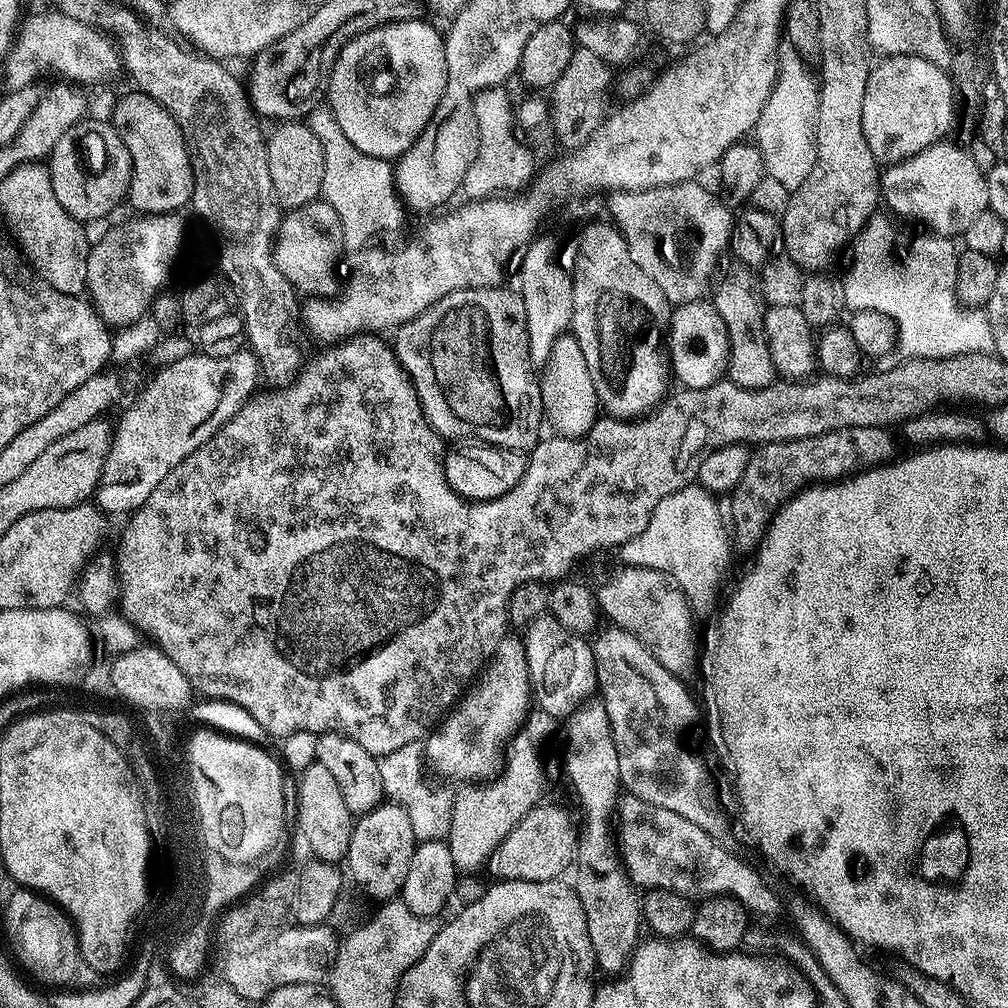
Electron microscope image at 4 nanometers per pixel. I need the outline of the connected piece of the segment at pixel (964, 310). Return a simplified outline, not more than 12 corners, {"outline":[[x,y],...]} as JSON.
{"outline":[[851,241],[845,309],[896,323],[905,357],[979,356],[986,312],[956,290],[957,241]]}

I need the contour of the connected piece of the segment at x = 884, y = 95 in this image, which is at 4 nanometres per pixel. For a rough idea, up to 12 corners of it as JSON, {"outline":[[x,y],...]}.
{"outline":[[890,56],[862,102],[870,154],[897,164],[956,120],[945,69]]}

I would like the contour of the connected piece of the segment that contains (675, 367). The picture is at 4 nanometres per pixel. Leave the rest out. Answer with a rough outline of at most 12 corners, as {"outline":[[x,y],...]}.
{"outline":[[707,299],[677,304],[666,333],[684,388],[725,375],[728,335]]}

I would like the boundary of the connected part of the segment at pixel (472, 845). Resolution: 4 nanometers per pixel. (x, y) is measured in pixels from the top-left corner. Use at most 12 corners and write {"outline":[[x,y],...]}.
{"outline":[[533,707],[499,771],[455,789],[446,842],[483,869],[545,799],[540,747],[557,717]]}

